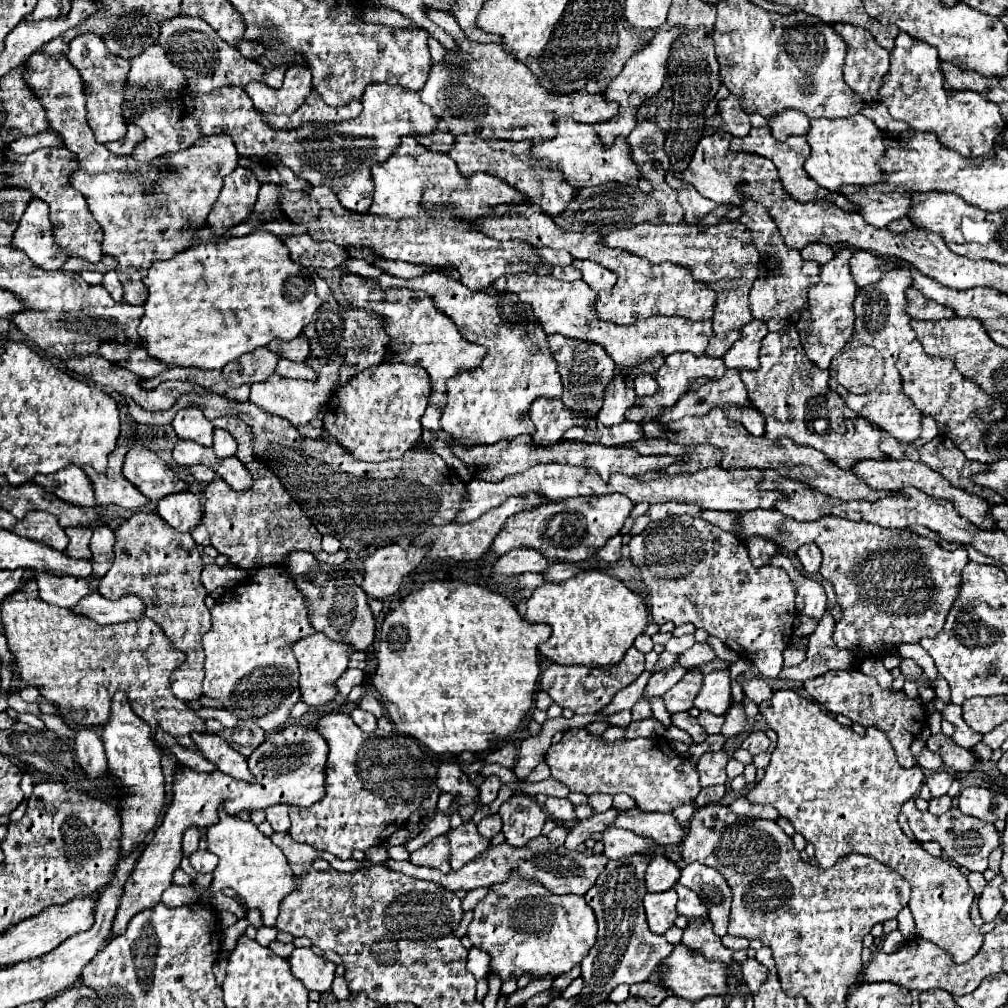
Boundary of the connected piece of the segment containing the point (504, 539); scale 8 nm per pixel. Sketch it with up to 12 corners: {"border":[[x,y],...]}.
{"border":[[571,497],[521,511],[493,541],[579,563],[621,531],[635,503]]}

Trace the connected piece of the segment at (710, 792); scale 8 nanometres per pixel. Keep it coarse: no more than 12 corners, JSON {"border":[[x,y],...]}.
{"border":[[725,785],[705,787],[699,791],[697,807],[717,803],[725,795]]}

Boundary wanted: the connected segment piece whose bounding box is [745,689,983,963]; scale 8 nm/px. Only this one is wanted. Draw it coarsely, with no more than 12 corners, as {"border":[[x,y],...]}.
{"border":[[793,689],[759,705],[779,735],[745,799],[823,869],[861,853],[911,883],[917,935],[969,961],[973,889],[905,837],[925,775]]}

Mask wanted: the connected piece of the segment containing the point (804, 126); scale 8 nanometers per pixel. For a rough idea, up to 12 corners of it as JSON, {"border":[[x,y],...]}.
{"border":[[785,111],[769,119],[779,141],[805,135],[810,119],[799,111]]}

